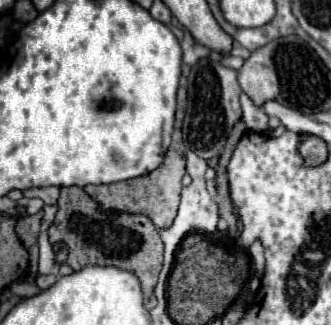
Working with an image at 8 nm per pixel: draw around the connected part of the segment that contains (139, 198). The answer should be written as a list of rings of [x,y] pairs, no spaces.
[[[180,87],[178,93],[178,109],[176,109],[176,129],[172,137],[172,145],[164,155],[164,163],[154,169],[148,177],[136,177],[128,181],[118,181],[118,183],[108,183],[108,185],[88,185],[86,191],[90,193],[92,199],[96,199],[100,205],[106,209],[114,211],[128,211],[128,213],[144,213],[148,215],[158,229],[168,229],[172,221],[176,219],[178,213],[178,203],[180,203],[180,191],[182,191],[182,177],[184,177],[184,143],[182,143],[182,133],[180,125],[184,119],[184,109],[186,109],[186,89]]]

